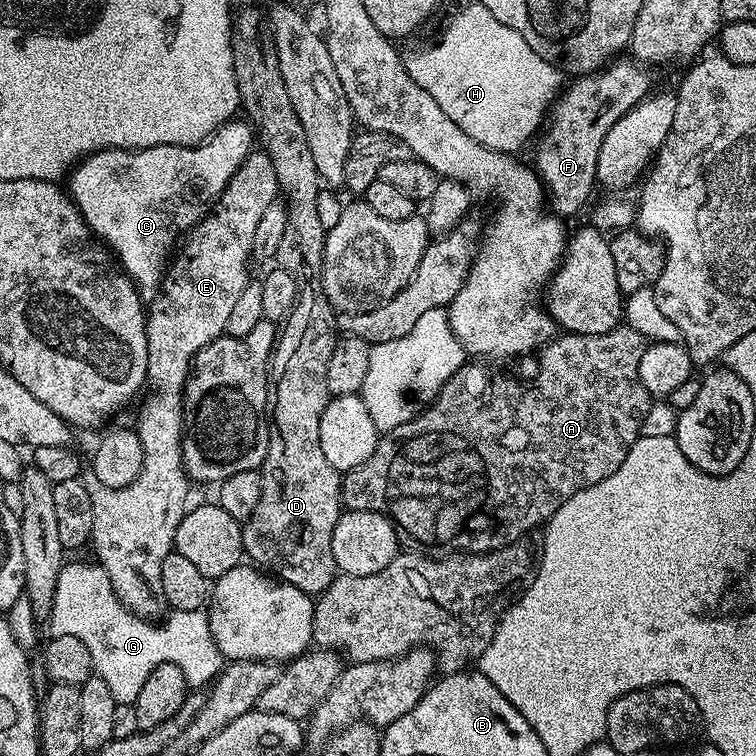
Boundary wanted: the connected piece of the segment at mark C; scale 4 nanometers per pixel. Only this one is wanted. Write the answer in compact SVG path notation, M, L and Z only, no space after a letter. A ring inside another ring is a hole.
M233 118L220 125L204 143L195 146L163 144L135 150L106 148L103 152L93 152L71 169L66 191L79 208L88 227L111 248L113 256L120 261L121 268L128 273L137 288L156 290L164 279L170 263L170 253L177 247L178 241L185 234L191 233L212 211L213 204L220 199L232 175L252 151L254 129L251 123Z

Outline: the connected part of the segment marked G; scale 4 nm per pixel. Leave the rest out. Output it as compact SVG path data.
M65 563L58 578L57 588L60 589L60 600L68 600L68 592L72 592L72 612L80 612L80 608L84 608L84 624L88 624L88 616L96 616L96 612L100 612L100 624L112 624L112 676L116 676L116 680L112 680L110 694L114 694L117 704L135 704L138 694L142 690L142 682L146 682L146 678L150 678L152 671L163 664L178 666L178 670L182 670L188 685L196 690L203 689L215 681L216 677L220 675L220 669L226 663L226 658L214 642L214 634L208 625L208 613L204 608L172 612L163 622L144 620L141 616L134 615L117 598L110 586L110 578L106 574L106 570L100 567L99 563L91 563Z

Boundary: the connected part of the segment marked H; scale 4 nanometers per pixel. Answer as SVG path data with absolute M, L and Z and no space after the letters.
M480 2L462 9L445 26L440 40L407 57L406 67L410 78L414 78L414 82L418 82L418 86L422 86L422 90L426 90L426 94L430 94L430 98L434 98L434 102L446 110L446 118L450 118L450 122L470 134L470 138L479 144L509 154L519 153L519 148L541 131L562 88L560 69L546 62L542 54L534 54L534 50L530 50L530 42L526 42L518 30L498 22L498 18L494 18L494 14L490 14L490 10L486 10Z

